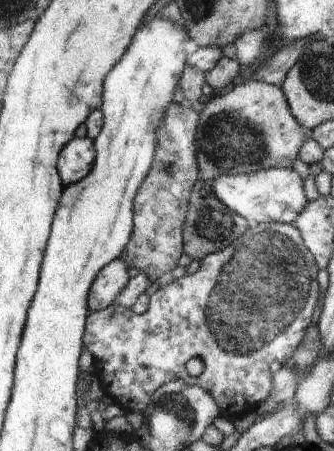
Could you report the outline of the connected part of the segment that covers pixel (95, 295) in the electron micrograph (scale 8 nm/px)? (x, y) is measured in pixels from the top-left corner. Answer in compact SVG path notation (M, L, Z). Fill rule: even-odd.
M117 258L109 262L97 275L89 290L88 308L91 312L98 312L114 303L117 295L130 280L129 268Z

